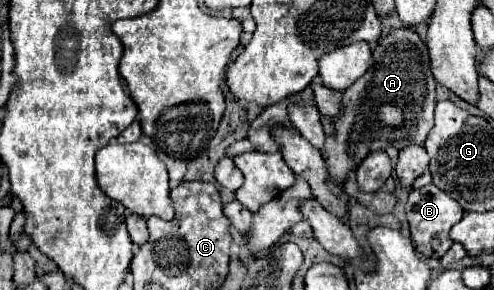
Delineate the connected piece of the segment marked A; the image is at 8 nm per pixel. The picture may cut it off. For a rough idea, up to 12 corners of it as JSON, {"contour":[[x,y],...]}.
{"contour":[[407,26],[343,94],[327,166],[349,170],[389,144],[423,146],[435,86]]}

